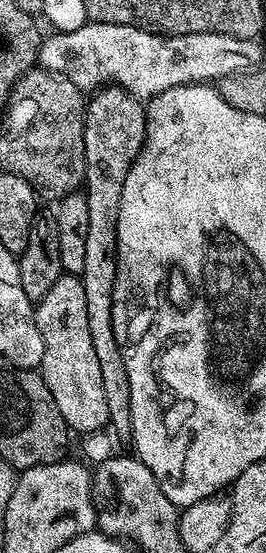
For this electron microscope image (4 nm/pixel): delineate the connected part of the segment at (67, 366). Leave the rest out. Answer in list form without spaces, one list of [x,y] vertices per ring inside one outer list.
[[[66,274],[59,276],[57,282],[53,282],[49,294],[42,296],[34,305],[34,310],[35,321],[45,342],[41,375],[45,386],[49,386],[49,394],[53,394],[53,402],[57,402],[57,410],[61,410],[61,418],[65,418],[72,433],[104,431],[109,424],[109,405],[105,402],[105,386],[101,386],[101,366],[93,350],[93,337],[89,335],[89,314],[85,310],[85,286],[82,279]]]

